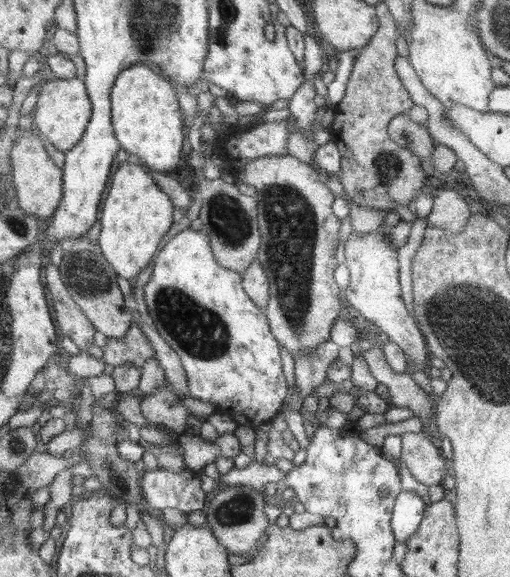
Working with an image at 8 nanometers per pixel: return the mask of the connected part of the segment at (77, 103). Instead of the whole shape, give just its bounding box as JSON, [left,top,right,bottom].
[32,76,92,152]

